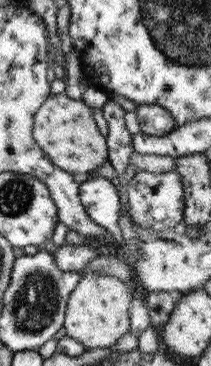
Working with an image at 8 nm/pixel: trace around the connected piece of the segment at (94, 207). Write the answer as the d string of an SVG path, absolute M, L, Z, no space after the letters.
M93 176L79 185L79 196L88 217L96 225L107 229L118 244L124 242L118 227L121 215L121 201L114 186L103 176Z

